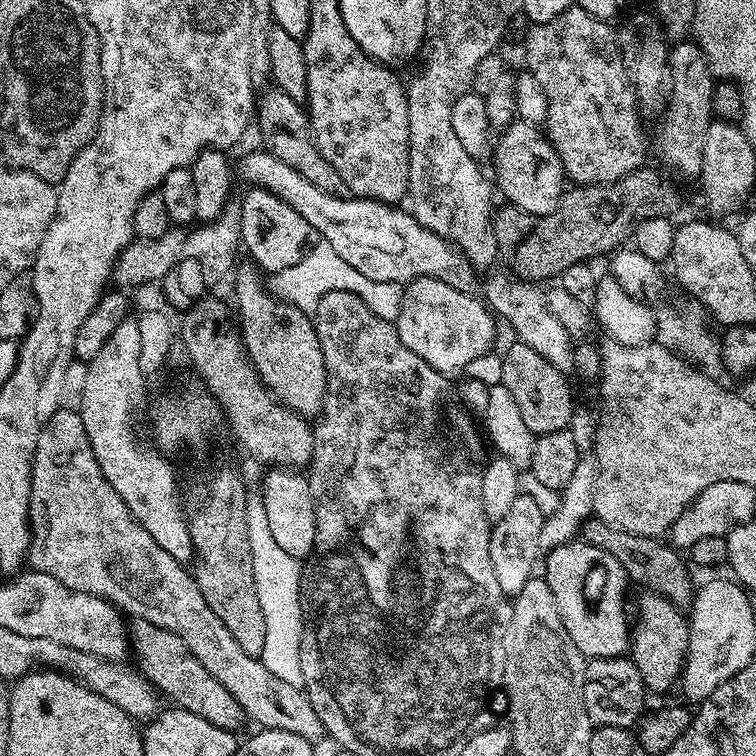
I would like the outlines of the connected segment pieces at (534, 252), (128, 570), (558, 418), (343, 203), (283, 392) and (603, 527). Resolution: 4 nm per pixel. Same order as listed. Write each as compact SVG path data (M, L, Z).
M651 166L639 168L618 178L612 184L573 187L561 196L560 207L545 216L531 216L511 206L497 207L494 212L496 245L501 259L508 264L507 271L517 276L519 280L555 281L566 270L570 270L570 266L591 261L593 259L591 256L600 256L603 252L611 254L621 246L627 245L636 228L642 226L646 218L675 217L675 212L680 208L680 188L671 175L665 174L659 167L656 168Z
M68 406L53 414L40 432L32 463L28 522L32 529L32 541L26 564L31 571L50 574L50 578L58 578L58 582L62 582L62 586L70 586L70 590L101 596L125 617L154 622L154 626L170 630L170 634L178 634L178 638L190 646L190 654L194 654L194 658L198 658L198 662L202 662L202 666L206 666L206 670L210 670L210 674L214 674L214 678L218 678L230 694L234 694L234 702L242 706L245 717L261 729L286 730L311 742L316 740L315 736L325 735L308 693L303 688L290 686L290 682L282 682L282 678L274 678L260 659L248 656L242 646L234 642L234 637L226 626L222 626L218 614L206 606L206 598L202 598L202 590L198 590L195 575L189 569L187 572L181 561L162 550L162 546L158 546L158 542L154 542L154 538L150 538L150 534L146 534L143 526L130 514L126 502L118 498L114 486L106 482L98 466L98 458L94 457L79 411L70 410Z
M516 341L503 353L502 360L501 383L513 395L514 402L518 403L518 410L533 435L554 433L571 425L574 398L565 373L558 371L536 350L520 341Z
M267 150L248 152L238 164L238 176L245 180L245 185L265 188L270 194L282 198L306 222L310 222L313 233L329 240L339 249L349 263L356 265L362 272L374 272L375 280L383 286L404 286L410 280L423 276L438 278L455 288L471 289L474 269L472 264L460 252L455 244L448 243L438 234L426 230L419 224L411 211L403 207L383 204L377 200L349 198L343 200L337 196L318 190L294 166L286 166L282 158L274 158Z
M237 263L234 268L235 276L234 312L235 315L236 312L240 315L238 335L249 360L260 375L260 380L280 403L298 415L305 418L319 416L320 407L324 405L324 396L328 392L328 375L326 358L318 342L313 317L298 310L298 306L279 300L271 292L261 269L255 264Z
M595 518L584 521L582 536L587 543L598 546L598 550L606 550L606 554L614 554L614 558L618 558L618 562L626 570L629 581L633 585L645 584L643 587L647 591L657 592L659 596L665 596L674 605L691 605L694 583L692 584L691 578L688 577L689 565L686 560L686 565L684 565L684 560L680 557L683 555L677 549L661 542L657 537L630 534L626 530L618 530Z

